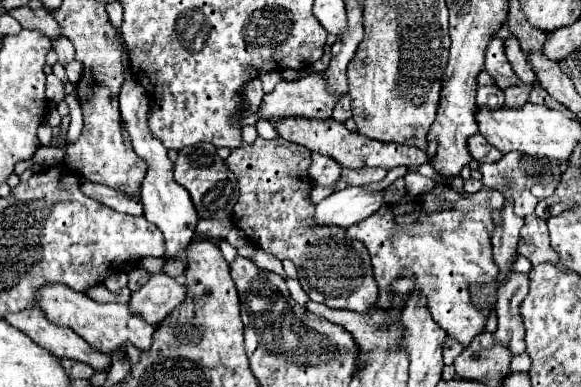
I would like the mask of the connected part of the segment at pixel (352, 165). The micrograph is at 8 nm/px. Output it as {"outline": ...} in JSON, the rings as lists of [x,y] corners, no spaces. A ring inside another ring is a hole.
{"outline":[[[276,119],[276,123],[272,123],[272,127],[286,141],[292,141],[292,143],[308,147],[310,151],[318,151],[322,155],[328,155],[334,161],[338,161],[342,167],[348,167],[348,169],[360,169],[360,167],[392,169],[392,167],[398,167],[398,165],[414,167],[414,165],[428,163],[428,157],[422,149],[408,147],[408,145],[396,145],[396,143],[372,141],[372,139],[362,137],[358,133],[350,133],[342,123],[336,123],[334,119],[328,119],[328,121],[318,121],[318,119]]]}

